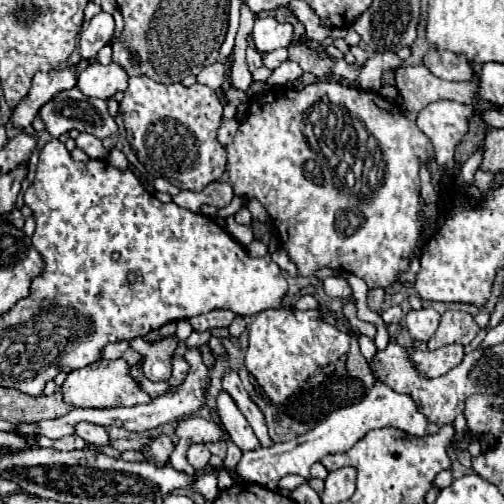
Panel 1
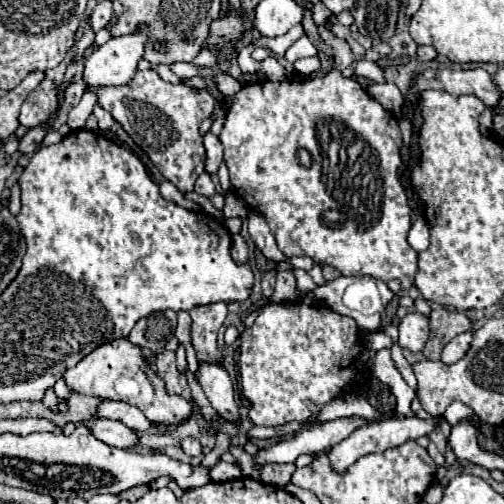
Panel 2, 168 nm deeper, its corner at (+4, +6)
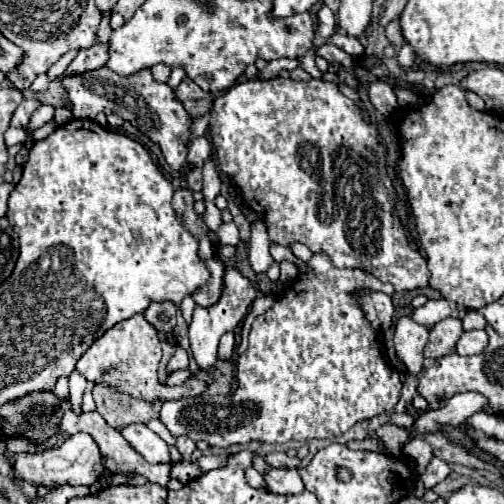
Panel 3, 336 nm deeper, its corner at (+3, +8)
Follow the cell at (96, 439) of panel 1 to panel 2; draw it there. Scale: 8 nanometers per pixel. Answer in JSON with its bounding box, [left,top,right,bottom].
[89,418,137,448]

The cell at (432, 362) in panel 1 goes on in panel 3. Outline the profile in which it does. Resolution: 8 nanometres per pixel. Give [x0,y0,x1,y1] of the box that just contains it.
[456,330,488,356]

